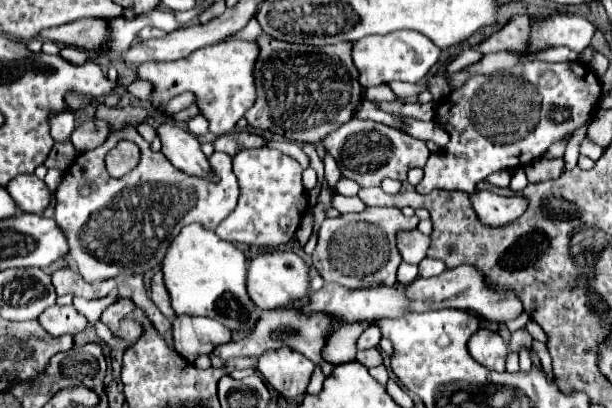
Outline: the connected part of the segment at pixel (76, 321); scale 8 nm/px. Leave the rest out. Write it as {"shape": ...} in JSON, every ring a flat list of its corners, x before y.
{"shape":[[57,304,47,308,37,320,53,336,63,336,63,334,75,336,89,326,87,318,79,316,73,306,57,306]]}

